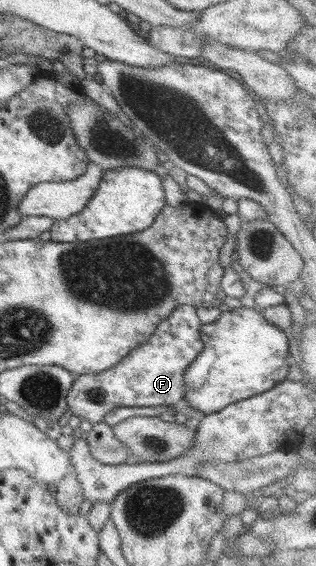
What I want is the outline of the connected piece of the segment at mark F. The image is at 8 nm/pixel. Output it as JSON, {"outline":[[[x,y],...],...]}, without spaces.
{"outline":[[[191,305],[178,306],[158,323],[144,343],[134,347],[116,365],[97,374],[75,376],[65,395],[70,413],[92,425],[98,424],[108,411],[116,407],[171,407],[182,399],[185,369],[203,346],[199,338],[201,323],[194,311],[195,307]]]}

